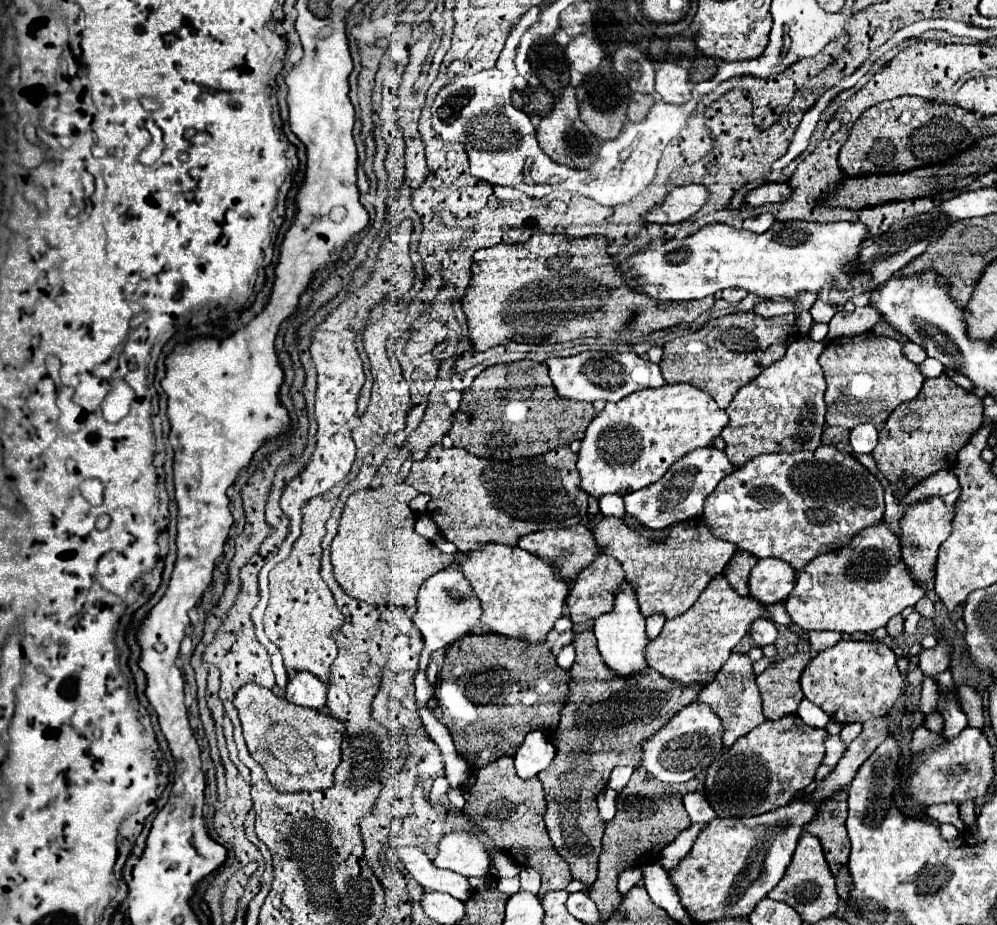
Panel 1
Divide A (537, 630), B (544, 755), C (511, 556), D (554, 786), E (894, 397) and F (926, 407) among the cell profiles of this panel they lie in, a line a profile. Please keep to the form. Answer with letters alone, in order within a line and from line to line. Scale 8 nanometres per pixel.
A C
B
D
E
F

